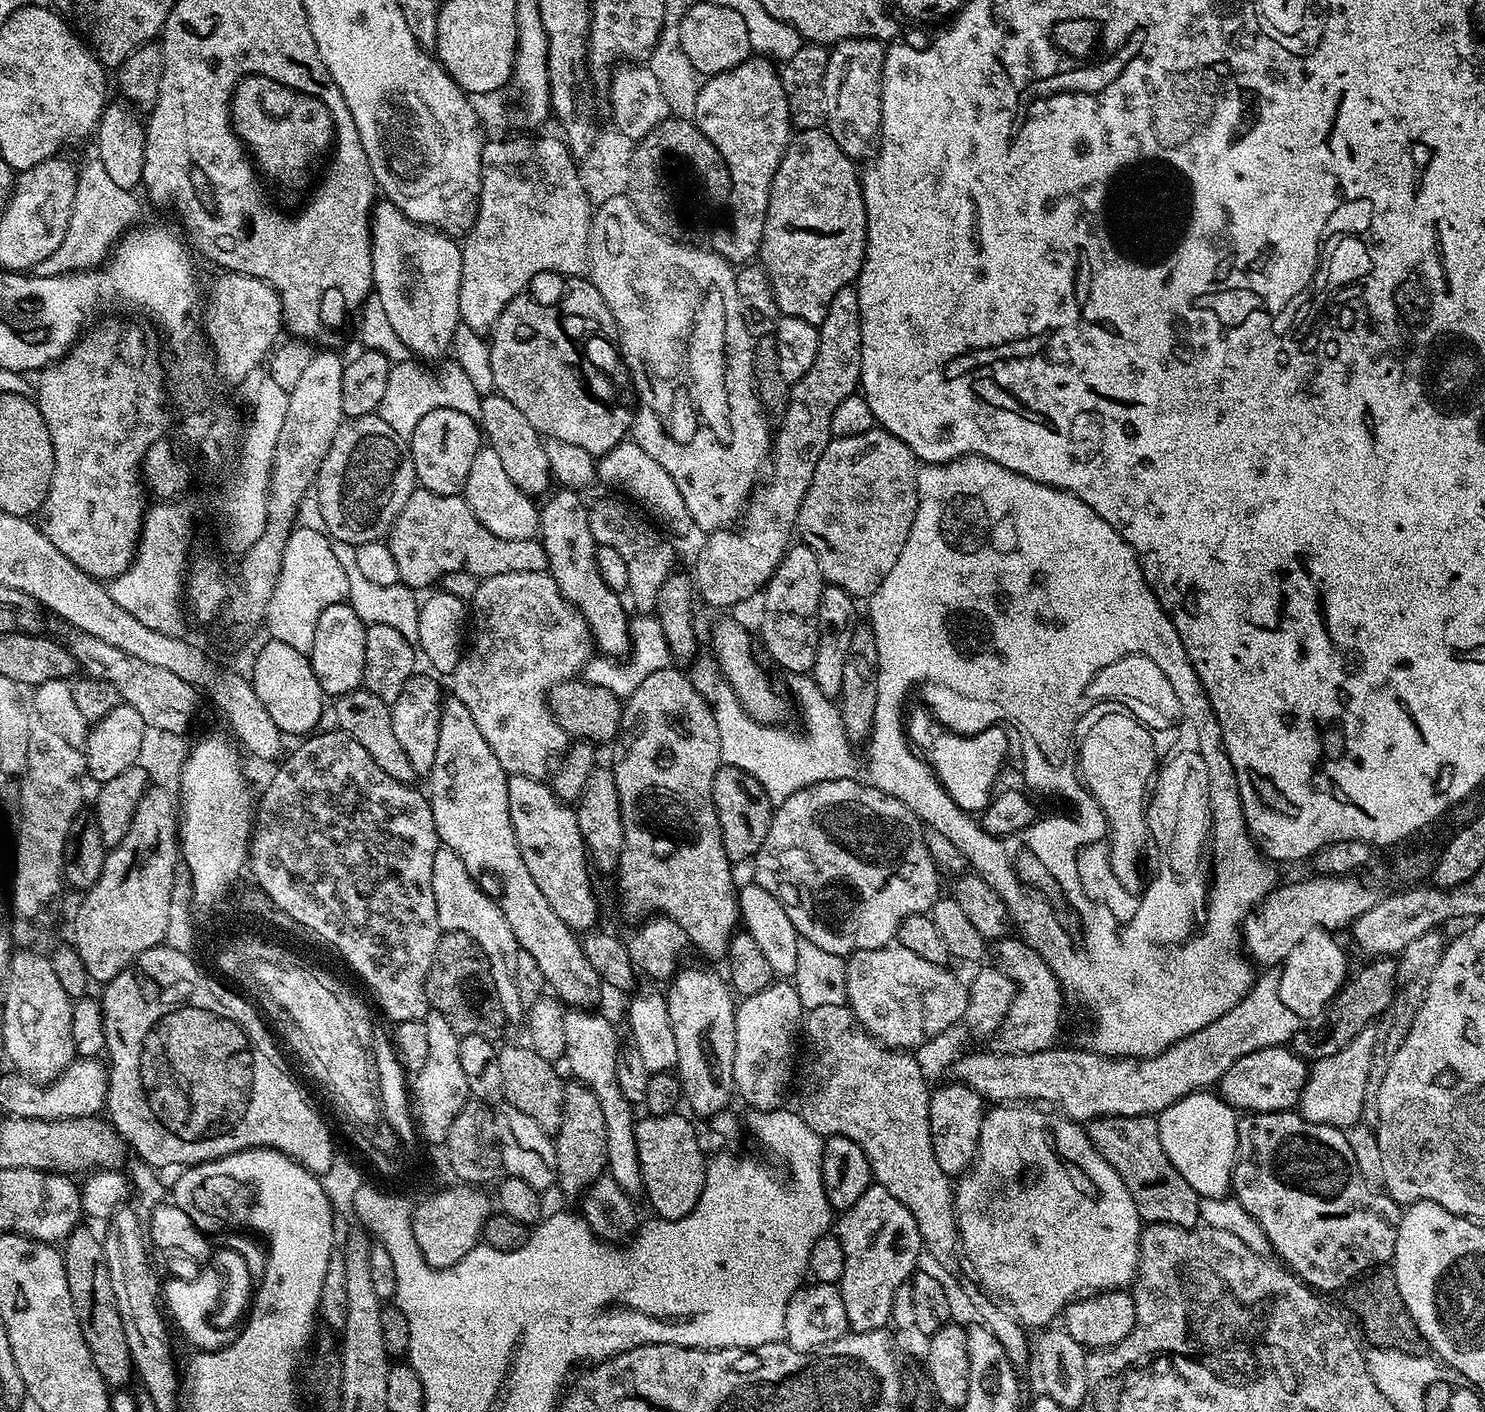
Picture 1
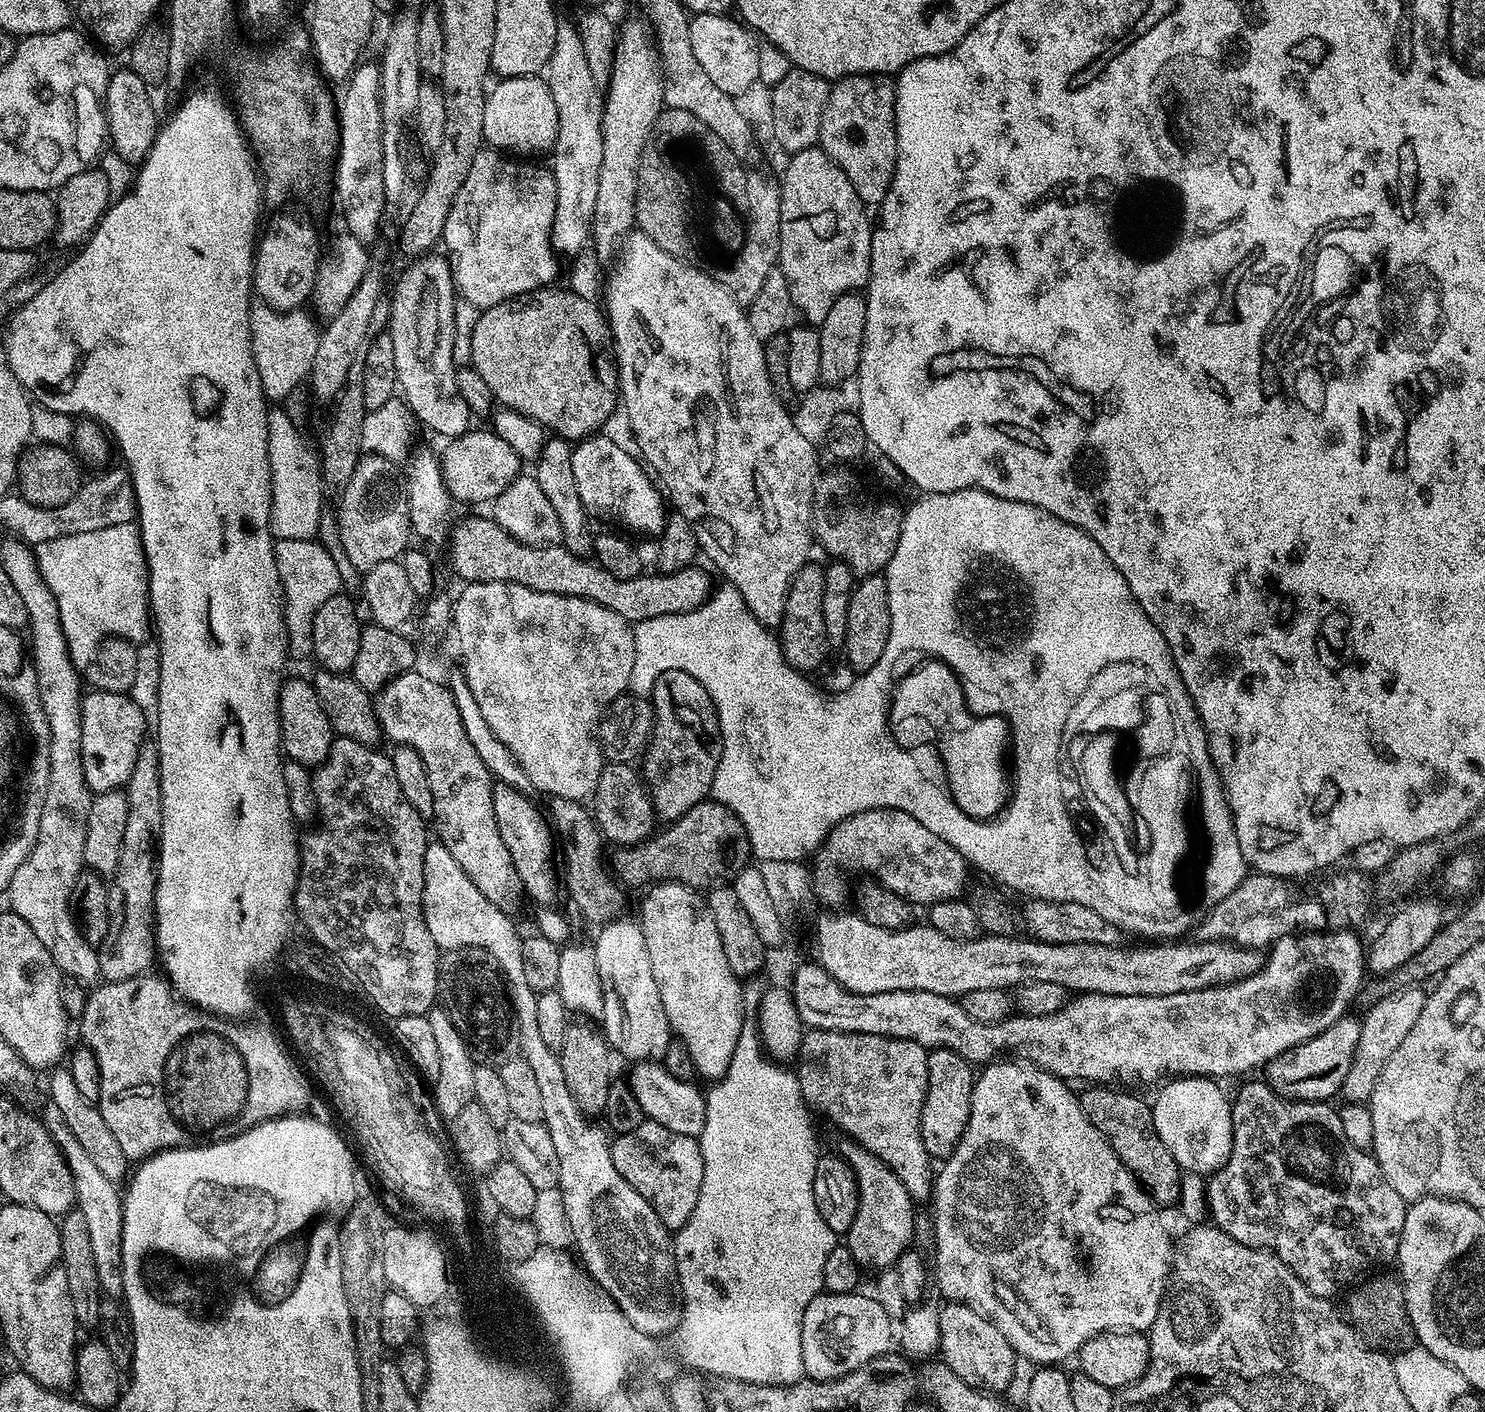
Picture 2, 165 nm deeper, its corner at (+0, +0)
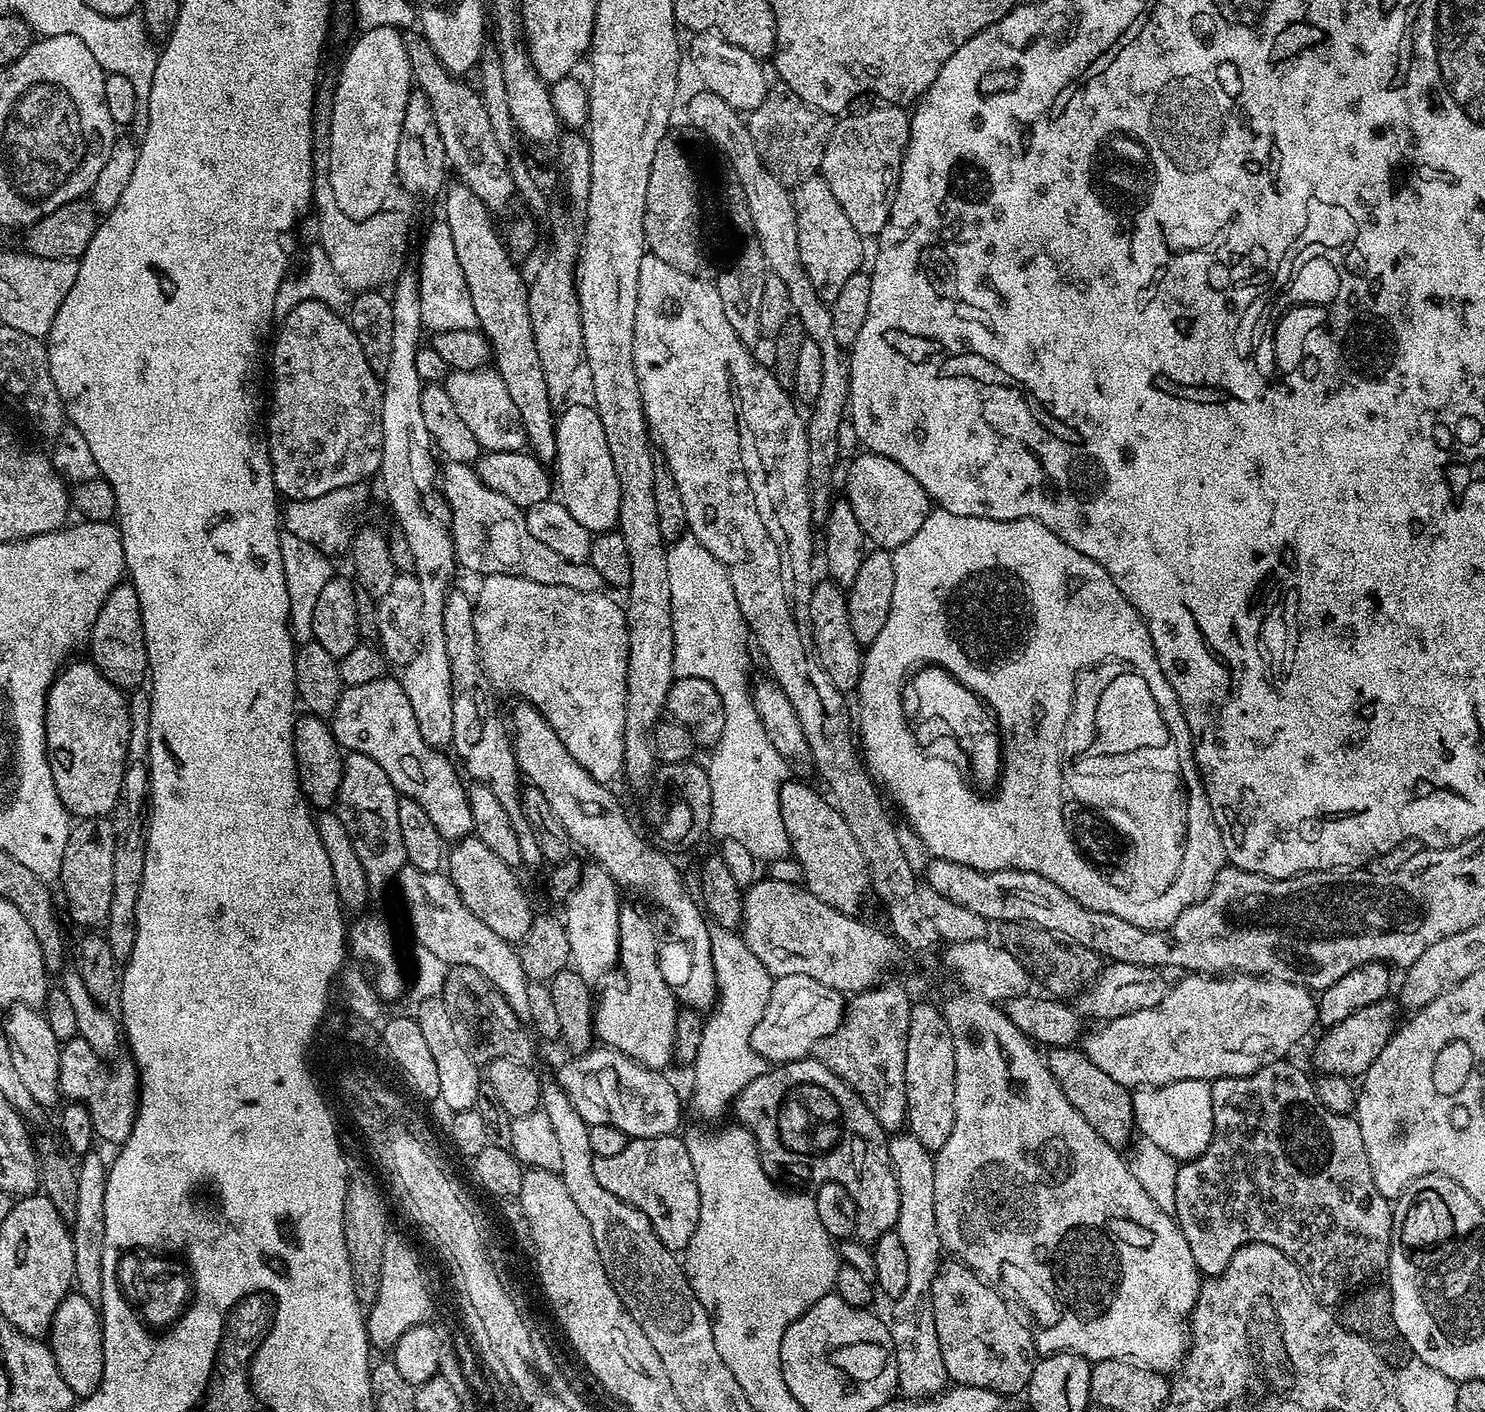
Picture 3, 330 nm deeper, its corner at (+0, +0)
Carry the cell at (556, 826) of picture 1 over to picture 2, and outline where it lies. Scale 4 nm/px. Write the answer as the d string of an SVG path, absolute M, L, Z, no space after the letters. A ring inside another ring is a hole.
M497 783L492 790L494 822L498 824L498 834L510 852L514 862L514 870L518 870L520 887L523 895L533 900L536 906L552 906L556 900L556 884L558 888L558 868L552 865L552 840L554 832L546 819L545 813L540 812L528 801L525 793L517 792L509 784Z

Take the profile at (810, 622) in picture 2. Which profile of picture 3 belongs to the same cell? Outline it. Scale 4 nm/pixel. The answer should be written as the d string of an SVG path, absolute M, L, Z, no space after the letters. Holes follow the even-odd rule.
M824 578L822 582L813 583L808 607L808 622L812 633L812 646L820 659L822 670L830 674L834 686L841 690L855 689L860 682L860 671L864 665L862 645L854 638L854 630L850 630L850 614L848 613L848 597L840 585Z

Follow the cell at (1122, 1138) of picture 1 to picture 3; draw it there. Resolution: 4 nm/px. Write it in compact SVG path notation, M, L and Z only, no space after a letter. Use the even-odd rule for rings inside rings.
M1079 1047L1052 1048L1049 1053L1046 1056L1048 1069L1050 1074L1054 1074L1062 1094L1066 1094L1066 1102L1070 1102L1070 1106L1074 1106L1074 1110L1078 1110L1086 1122L1090 1122L1098 1138L1105 1140L1111 1148L1124 1150L1128 1139L1134 1136L1136 1123L1132 1092L1114 1082L1110 1074L1098 1070L1098 1066L1094 1066L1094 1062L1090 1062L1090 1058Z

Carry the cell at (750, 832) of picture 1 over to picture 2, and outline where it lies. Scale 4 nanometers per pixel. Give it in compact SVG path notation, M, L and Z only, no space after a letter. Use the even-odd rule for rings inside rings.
M705 798L671 821L664 833L653 834L629 848L617 847L610 872L629 889L657 882L684 884L697 890L727 881L750 864L750 849L742 822L724 804Z

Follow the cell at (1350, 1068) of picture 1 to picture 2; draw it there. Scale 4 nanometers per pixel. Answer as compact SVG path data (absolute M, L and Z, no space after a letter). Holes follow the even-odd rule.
M1409 986L1394 990L1394 994L1386 994L1378 1002L1367 1005L1368 1013L1360 1020L1360 1037L1354 1050L1350 1068L1344 1079L1342 1096L1347 1103L1363 1104L1372 1096L1374 1086L1378 1082L1378 1074L1382 1074L1382 1066L1402 1046L1402 1038L1410 1034L1411 1027L1422 1014L1422 1006L1426 995L1425 989L1420 986Z

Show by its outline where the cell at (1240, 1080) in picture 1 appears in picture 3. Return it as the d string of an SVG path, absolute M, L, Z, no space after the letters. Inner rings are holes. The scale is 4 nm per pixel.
M1385 998L1370 1006L1362 1006L1362 1010L1354 1010L1350 1018L1342 1018L1342 1022L1332 1028L1324 1028L1320 1041L1312 1048L1312 1064L1317 1068L1317 1073L1347 1078L1363 1077L1374 1058L1378 1058L1378 1054L1382 1054L1388 1044L1388 1037L1394 1031L1394 1010L1396 1011L1395 1001Z

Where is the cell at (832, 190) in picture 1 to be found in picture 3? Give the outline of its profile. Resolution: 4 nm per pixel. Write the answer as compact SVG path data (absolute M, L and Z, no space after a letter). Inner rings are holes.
M807 176L791 189L796 221L798 222L798 250L802 266L818 290L818 298L831 302L838 298L842 285L850 279L850 274L861 271L864 260L862 237L850 226L846 210L838 206L838 198L826 186L823 176Z

